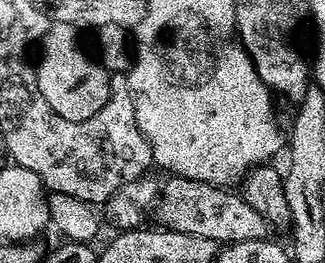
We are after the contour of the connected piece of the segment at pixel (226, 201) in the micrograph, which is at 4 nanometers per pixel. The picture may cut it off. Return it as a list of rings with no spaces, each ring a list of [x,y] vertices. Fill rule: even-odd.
[[[172,175],[169,183],[159,188],[158,207],[160,219],[165,228],[178,233],[194,233],[194,237],[210,237],[217,245],[227,245],[238,241],[266,239],[270,235],[269,224],[244,200],[243,194],[226,187],[215,187],[197,179],[184,179]]]

